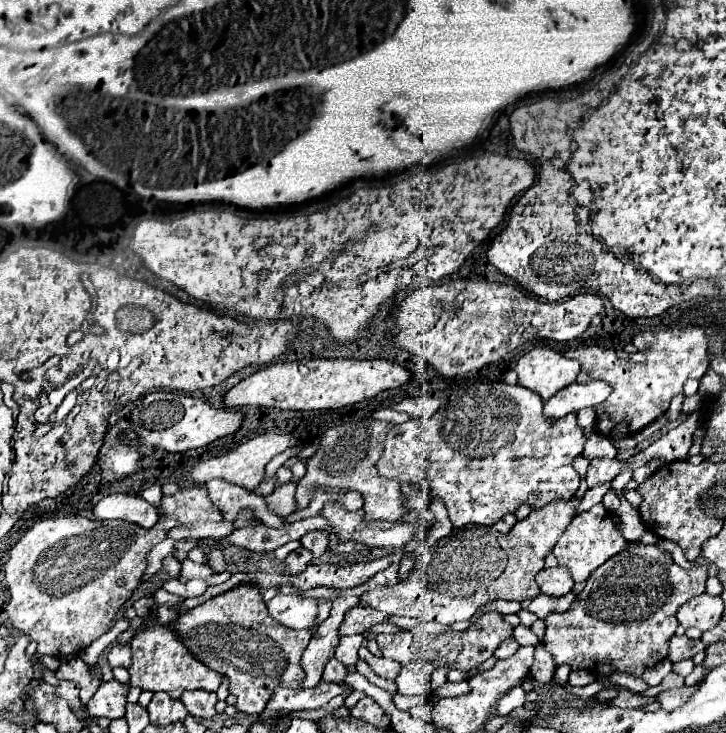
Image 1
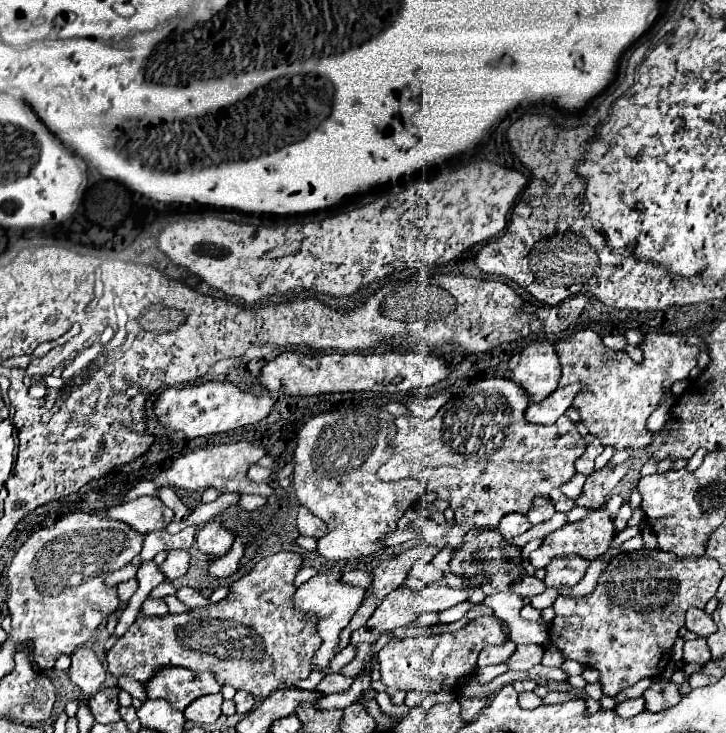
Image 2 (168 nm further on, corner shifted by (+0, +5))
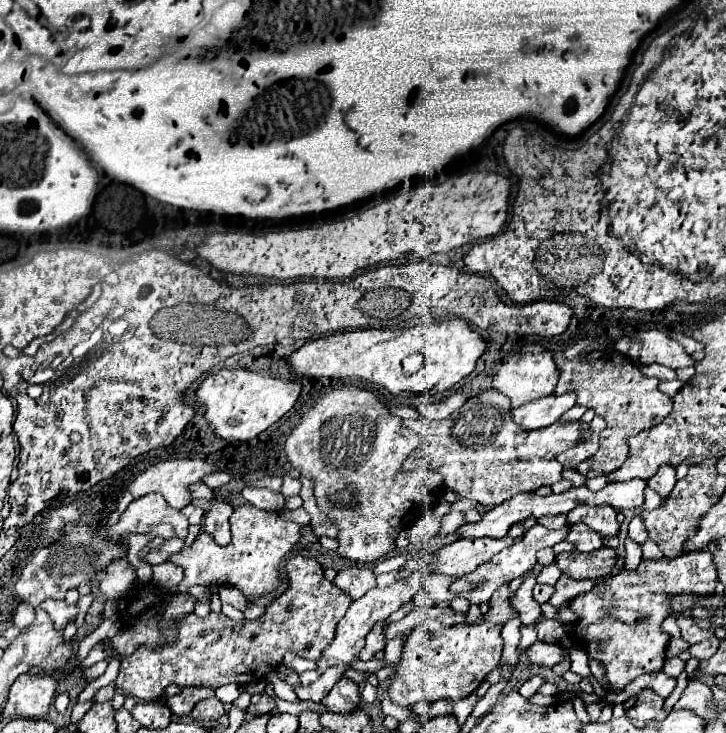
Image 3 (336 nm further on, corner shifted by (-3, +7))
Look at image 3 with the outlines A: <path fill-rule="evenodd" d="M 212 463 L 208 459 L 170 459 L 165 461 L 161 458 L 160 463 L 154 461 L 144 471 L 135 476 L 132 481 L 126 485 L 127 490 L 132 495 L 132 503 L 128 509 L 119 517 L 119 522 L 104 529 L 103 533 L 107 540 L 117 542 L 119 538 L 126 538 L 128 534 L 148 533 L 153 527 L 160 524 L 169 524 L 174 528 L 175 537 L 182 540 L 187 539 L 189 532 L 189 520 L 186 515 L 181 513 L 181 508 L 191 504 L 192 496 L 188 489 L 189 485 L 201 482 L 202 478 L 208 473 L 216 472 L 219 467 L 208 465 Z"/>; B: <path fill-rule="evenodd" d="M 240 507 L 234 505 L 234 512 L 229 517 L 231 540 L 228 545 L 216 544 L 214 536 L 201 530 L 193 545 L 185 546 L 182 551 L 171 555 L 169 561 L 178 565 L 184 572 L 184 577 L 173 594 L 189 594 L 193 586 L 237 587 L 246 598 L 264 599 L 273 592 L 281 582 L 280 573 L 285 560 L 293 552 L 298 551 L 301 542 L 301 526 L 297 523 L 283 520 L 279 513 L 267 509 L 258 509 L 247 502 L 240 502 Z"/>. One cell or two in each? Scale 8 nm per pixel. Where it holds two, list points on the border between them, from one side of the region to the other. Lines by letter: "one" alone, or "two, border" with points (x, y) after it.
A: two, border (134, 500), (144, 494), (158, 492), (169, 504), (179, 509)
B: one

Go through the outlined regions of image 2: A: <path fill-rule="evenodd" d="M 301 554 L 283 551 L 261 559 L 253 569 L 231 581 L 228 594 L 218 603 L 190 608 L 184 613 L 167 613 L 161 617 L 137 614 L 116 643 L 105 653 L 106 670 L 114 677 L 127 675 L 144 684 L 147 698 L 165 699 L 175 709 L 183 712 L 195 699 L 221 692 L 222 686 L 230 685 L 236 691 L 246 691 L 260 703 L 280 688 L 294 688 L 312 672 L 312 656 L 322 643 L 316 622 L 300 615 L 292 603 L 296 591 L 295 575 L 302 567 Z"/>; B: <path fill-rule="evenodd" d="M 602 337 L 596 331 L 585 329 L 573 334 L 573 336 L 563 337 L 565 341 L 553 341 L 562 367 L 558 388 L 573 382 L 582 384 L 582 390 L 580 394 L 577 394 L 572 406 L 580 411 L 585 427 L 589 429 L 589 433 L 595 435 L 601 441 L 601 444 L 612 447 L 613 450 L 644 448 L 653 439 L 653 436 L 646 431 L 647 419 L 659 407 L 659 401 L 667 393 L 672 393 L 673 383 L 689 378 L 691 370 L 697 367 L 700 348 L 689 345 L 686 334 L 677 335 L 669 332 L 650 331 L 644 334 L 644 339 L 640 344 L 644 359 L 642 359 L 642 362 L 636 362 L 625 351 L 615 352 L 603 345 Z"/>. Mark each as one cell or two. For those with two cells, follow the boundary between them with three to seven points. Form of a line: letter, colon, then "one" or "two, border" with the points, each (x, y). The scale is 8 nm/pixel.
A: two, border (144, 684), (160, 667), (174, 665), (184, 666), (195, 671), (208, 670), (221, 686)
B: one

